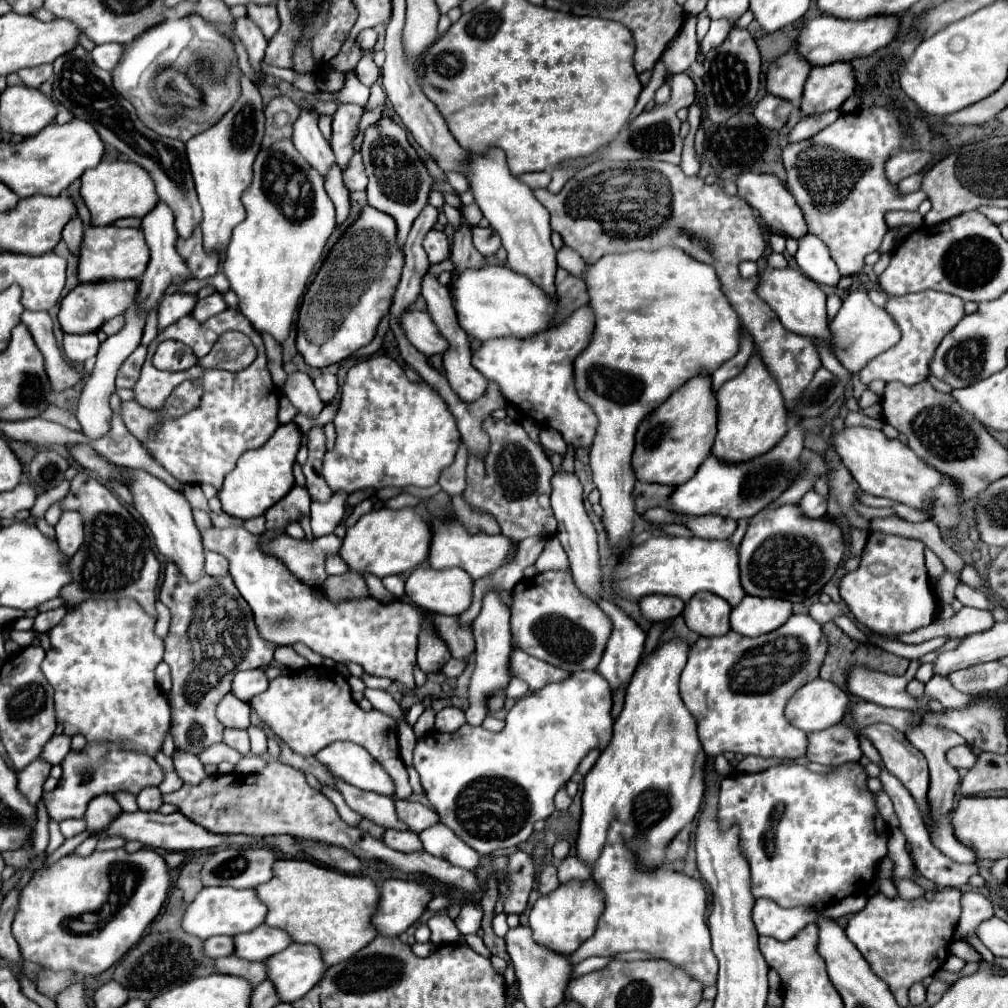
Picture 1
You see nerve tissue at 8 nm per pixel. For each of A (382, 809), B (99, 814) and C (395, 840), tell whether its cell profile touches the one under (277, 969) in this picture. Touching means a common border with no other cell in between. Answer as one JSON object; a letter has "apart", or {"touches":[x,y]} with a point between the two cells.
{"A":"apart","B":"apart","C":"apart"}

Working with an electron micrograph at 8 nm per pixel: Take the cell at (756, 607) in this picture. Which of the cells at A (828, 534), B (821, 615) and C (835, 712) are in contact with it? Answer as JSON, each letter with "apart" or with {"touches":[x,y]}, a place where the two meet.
{"A":{"touches":[771,596]},"B":"apart","C":"apart"}

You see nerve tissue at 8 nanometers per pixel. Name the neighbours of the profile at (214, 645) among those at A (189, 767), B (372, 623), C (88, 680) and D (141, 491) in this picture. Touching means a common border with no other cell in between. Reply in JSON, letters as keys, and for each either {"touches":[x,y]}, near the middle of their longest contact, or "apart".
{"A":{"touches":[187,749]},"B":{"touches":[251,611]},"C":{"touches":[169,713]},"D":{"touches":[181,572]}}

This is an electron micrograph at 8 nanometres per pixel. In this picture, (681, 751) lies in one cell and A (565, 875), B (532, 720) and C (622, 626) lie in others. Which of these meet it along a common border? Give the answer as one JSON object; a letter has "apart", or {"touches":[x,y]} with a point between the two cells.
{"A":{"touches":[582,857]},"B":{"touches":[610,737]},"C":{"touches":[634,671]}}

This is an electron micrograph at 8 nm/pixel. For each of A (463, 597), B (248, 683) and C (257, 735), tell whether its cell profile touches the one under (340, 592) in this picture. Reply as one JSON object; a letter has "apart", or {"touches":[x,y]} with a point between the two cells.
{"A":"apart","B":"apart","C":"apart"}

